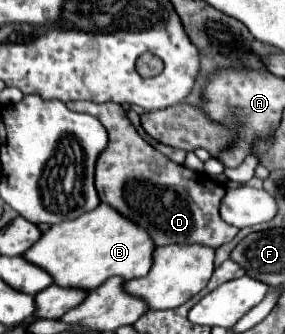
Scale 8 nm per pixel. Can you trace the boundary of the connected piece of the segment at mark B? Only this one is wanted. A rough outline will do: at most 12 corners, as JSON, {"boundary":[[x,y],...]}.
{"boundary":[[107,204],[53,224],[23,254],[85,292],[143,278],[149,234]]}

